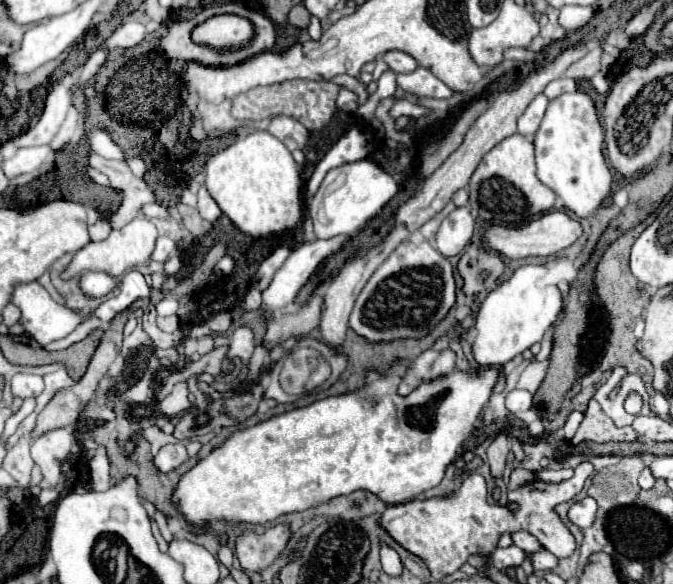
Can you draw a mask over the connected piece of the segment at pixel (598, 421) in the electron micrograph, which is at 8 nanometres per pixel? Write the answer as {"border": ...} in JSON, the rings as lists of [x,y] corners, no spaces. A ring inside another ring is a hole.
{"border":[[[590,400],[588,410],[584,412],[584,420],[572,438],[572,446],[578,446],[584,440],[594,440],[594,442],[634,442],[636,434],[630,426],[618,428],[602,410],[600,406]]]}

